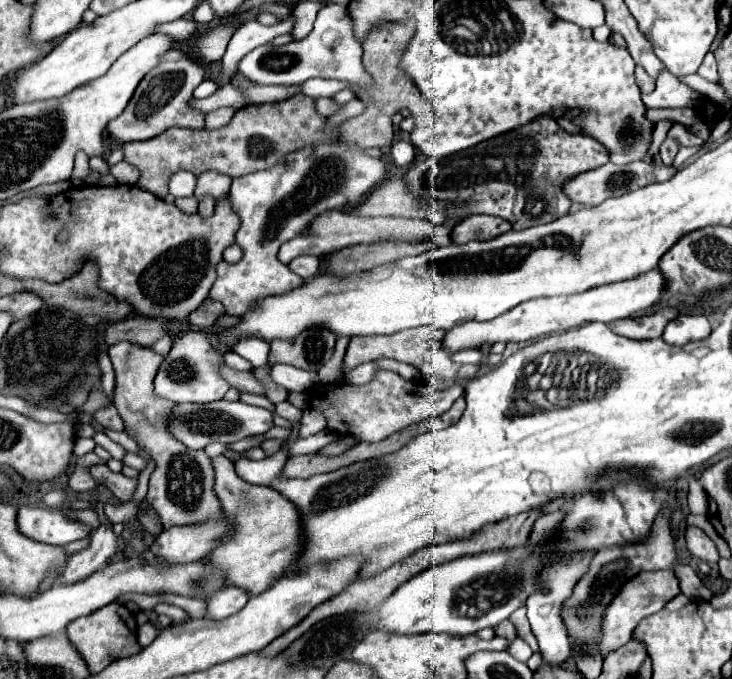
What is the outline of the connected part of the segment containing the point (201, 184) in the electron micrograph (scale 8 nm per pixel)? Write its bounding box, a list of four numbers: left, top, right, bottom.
[194,170,231,200]

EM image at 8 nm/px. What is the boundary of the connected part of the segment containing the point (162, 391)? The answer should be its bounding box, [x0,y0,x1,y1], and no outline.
[155,330,229,404]

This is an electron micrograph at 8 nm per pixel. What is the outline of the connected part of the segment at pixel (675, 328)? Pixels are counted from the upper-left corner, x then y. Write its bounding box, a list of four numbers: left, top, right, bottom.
[663,316,711,346]

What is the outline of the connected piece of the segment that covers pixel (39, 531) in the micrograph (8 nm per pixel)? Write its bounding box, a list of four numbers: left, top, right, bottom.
[17,506,89,546]

